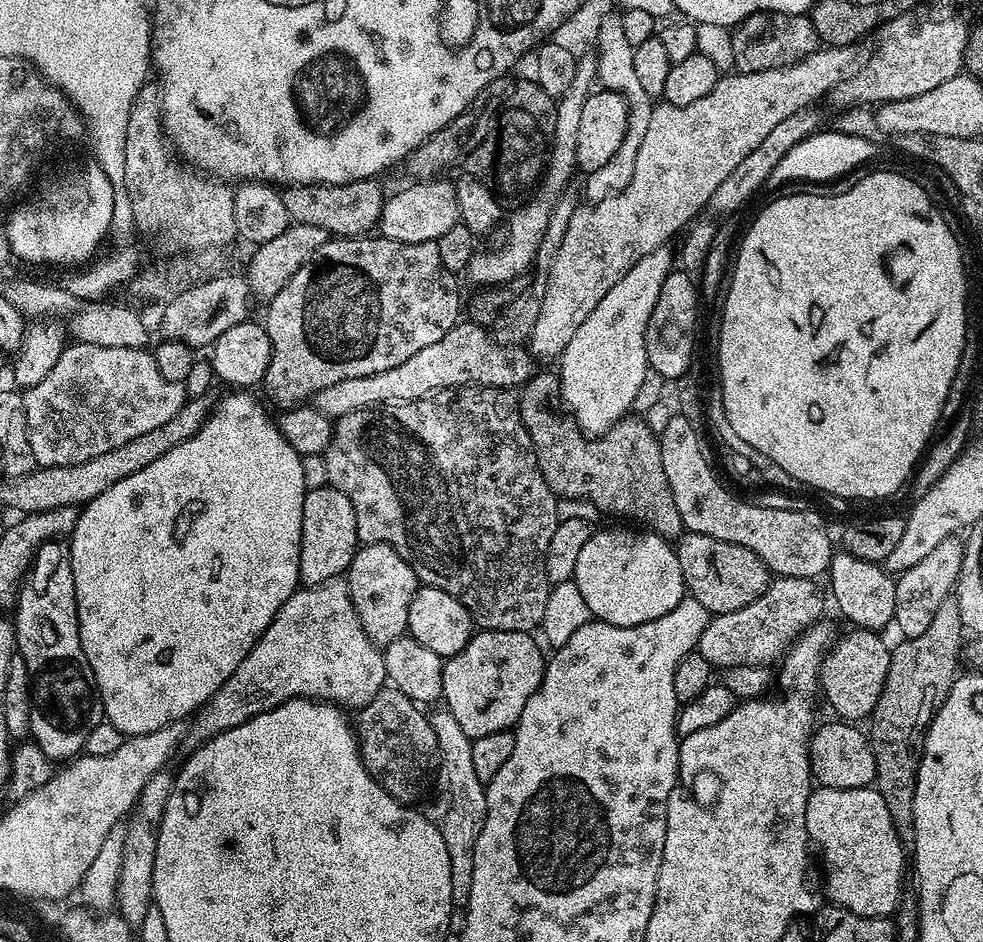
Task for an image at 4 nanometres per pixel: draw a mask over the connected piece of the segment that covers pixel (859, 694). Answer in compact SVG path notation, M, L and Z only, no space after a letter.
M848 630L844 637L837 639L829 647L824 663L820 665L819 691L824 691L828 704L844 722L867 721L872 715L878 698L886 686L886 676L890 670L892 648L876 630Z

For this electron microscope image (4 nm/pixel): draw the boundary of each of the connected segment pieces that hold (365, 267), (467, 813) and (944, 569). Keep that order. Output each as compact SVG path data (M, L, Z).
M376 234L371 238L329 238L318 251L314 252L310 259L296 271L278 290L273 300L267 301L268 317L262 320L264 329L268 332L272 353L270 354L270 366L266 366L266 374L262 381L262 388L268 391L268 396L280 406L292 406L297 402L304 402L307 398L315 397L317 392L326 390L326 386L334 386L334 382L346 382L346 378L366 378L370 374L382 374L382 370L394 370L406 358L418 354L418 350L426 350L442 334L449 332L451 328L461 319L460 316L460 288L456 285L457 273L446 270L442 266L442 257L438 254L438 246L434 242L422 242L411 244L410 242L394 242L386 240L383 236Z
M446 710L431 713L430 721L436 735L438 772L448 779L448 809L444 812L444 821L439 821L438 827L442 842L446 842L446 854L450 854L452 903L464 906L470 898L470 882L474 878L474 845L477 844L478 834L482 834L482 826L486 822L488 794L485 781L480 780L478 773L474 771L473 737L467 736L462 726L458 726L458 722L454 722L454 718Z
M959 535L950 538L942 538L937 548L926 554L922 562L910 566L904 572L899 573L896 580L896 618L895 627L900 627L900 636L913 640L918 634L923 634L929 629L934 620L934 614L942 602L953 595L956 580L962 570L962 562L966 553L966 544Z

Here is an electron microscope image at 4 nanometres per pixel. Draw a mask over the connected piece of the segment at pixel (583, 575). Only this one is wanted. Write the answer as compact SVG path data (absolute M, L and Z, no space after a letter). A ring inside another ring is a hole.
M632 526L624 527L628 528L608 528L605 532L600 532L600 530L593 531L591 538L586 542L586 546L582 546L581 552L578 553L578 566L576 567L574 579L578 590L582 590L582 598L586 598L586 606L592 611L595 619L605 620L606 623L614 626L638 626L646 622L654 622L654 618L662 618L662 614L670 614L670 610L674 610L674 606L678 606L678 602L686 599L686 589L682 578L682 566L676 557L675 547L665 537L659 536L657 532L637 530Z

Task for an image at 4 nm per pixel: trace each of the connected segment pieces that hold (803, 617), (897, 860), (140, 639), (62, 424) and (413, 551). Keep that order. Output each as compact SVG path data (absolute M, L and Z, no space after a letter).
M781 576L773 579L768 588L750 606L742 610L721 612L709 619L698 645L698 655L706 658L713 669L734 666L758 667L779 661L784 653L800 639L801 634L821 619L824 596L815 579Z
M875 786L866 788L822 788L817 787L806 802L806 830L809 841L820 847L824 855L824 884L833 905L845 908L859 916L888 918L900 906L904 884L905 841L896 834L890 810L886 810L889 797Z
M232 390L225 400L221 399L213 408L206 423L186 442L166 450L158 462L142 466L130 478L114 482L110 490L102 490L98 498L79 509L76 525L70 537L70 555L76 609L78 610L78 630L82 650L86 654L88 672L98 693L98 703L102 716L113 724L125 738L150 734L154 730L167 728L169 724L187 721L187 716L199 713L213 694L222 687L226 678L238 670L238 662L250 654L250 650L262 638L262 634L274 622L278 610L286 603L301 583L300 543L302 542L302 506L304 505L304 475L301 456L294 446L286 442L280 427L264 413L264 408L248 390Z
M72 342L65 347L64 352L54 362L54 370L38 382L38 386L27 389L23 393L26 412L26 426L29 432L30 447L34 452L37 465L42 468L50 466L70 466L71 464L81 464L90 458L98 458L100 454L106 454L108 450L114 450L122 446L122 442L130 442L132 438L139 438L142 434L150 434L150 430L158 430L158 426L166 426L170 418L174 418L184 405L186 399L186 388L183 383L178 381L166 381L159 373L158 366L151 351L144 348L123 348L122 346L94 346L93 344L82 344Z
M465 386L462 388L443 388L440 392L434 392L431 396L415 400L409 404L386 404L378 408L359 408L350 414L339 417L335 421L332 441L330 446L323 452L324 462L326 464L326 474L328 475L328 484L333 488L342 490L342 494L346 494L346 498L350 498L350 506L354 506L354 514L356 515L356 529L358 530L358 541L361 545L366 544L385 544L390 546L397 554L406 561L410 566L410 570L414 570L417 581L421 585L437 588L438 590L446 590L446 594L450 594L454 598L458 598L458 602L462 602L462 606L466 606L466 610L472 615L472 623L477 629L487 630L489 632L526 632L535 633L542 622L542 614L546 614L546 598L550 591L550 585L546 578L546 546L550 546L550 537L553 536L557 526L556 502L558 497L548 488L546 478L542 478L542 470L536 461L534 454L534 446L530 442L530 434L526 430L526 426L520 417L520 402L515 391L506 388L482 388L479 386Z

